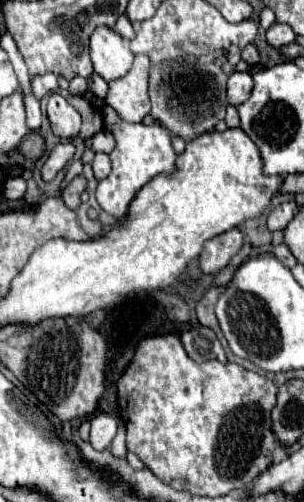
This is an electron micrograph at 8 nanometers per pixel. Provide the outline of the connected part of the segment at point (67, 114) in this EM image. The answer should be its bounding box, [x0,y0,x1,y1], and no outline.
[46,94,80,140]

